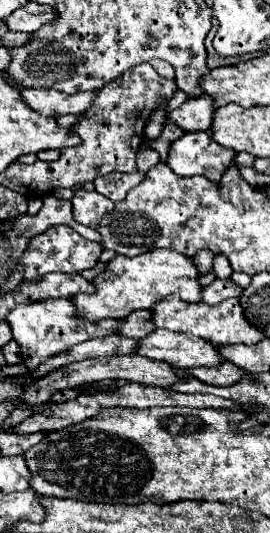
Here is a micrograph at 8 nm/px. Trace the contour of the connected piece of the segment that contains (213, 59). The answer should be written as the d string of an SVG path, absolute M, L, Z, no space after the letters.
M212 18L212 28L210 28L208 36L206 36L206 52L208 52L206 64L208 64L208 68L212 70L212 68L218 68L218 66L228 66L228 64L238 62L238 58L224 58L224 56L218 56L218 54L214 52L214 48L212 48L212 38L214 38L214 34L216 34L216 18Z

